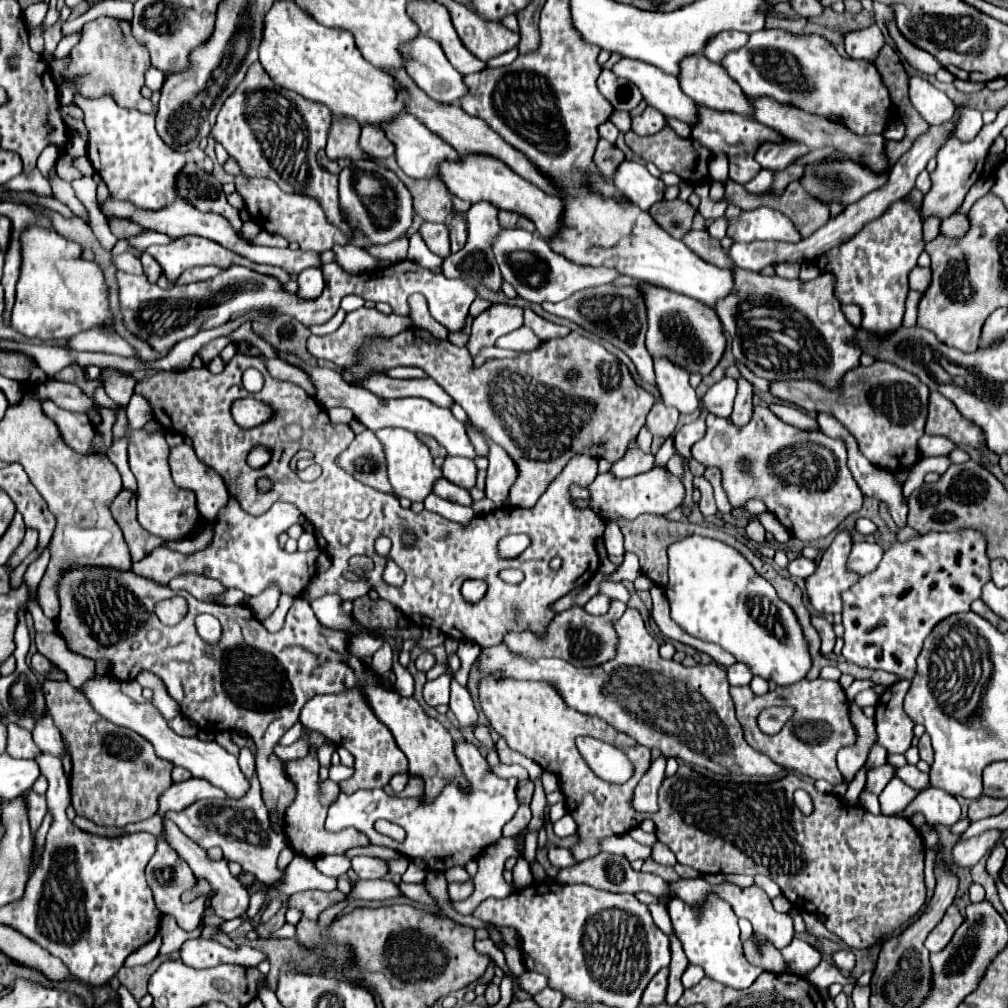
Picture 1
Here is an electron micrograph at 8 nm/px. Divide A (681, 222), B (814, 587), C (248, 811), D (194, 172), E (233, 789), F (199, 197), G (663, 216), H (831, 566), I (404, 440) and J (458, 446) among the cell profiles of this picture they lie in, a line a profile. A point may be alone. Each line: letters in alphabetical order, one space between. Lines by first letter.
A G
B H
C
D F
E
I
J

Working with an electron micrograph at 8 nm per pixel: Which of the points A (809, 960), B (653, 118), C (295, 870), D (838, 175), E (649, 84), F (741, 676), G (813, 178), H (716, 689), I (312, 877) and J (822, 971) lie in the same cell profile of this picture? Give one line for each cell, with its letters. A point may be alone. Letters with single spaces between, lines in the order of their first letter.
A
B
C I
D G
E
F
H
J

